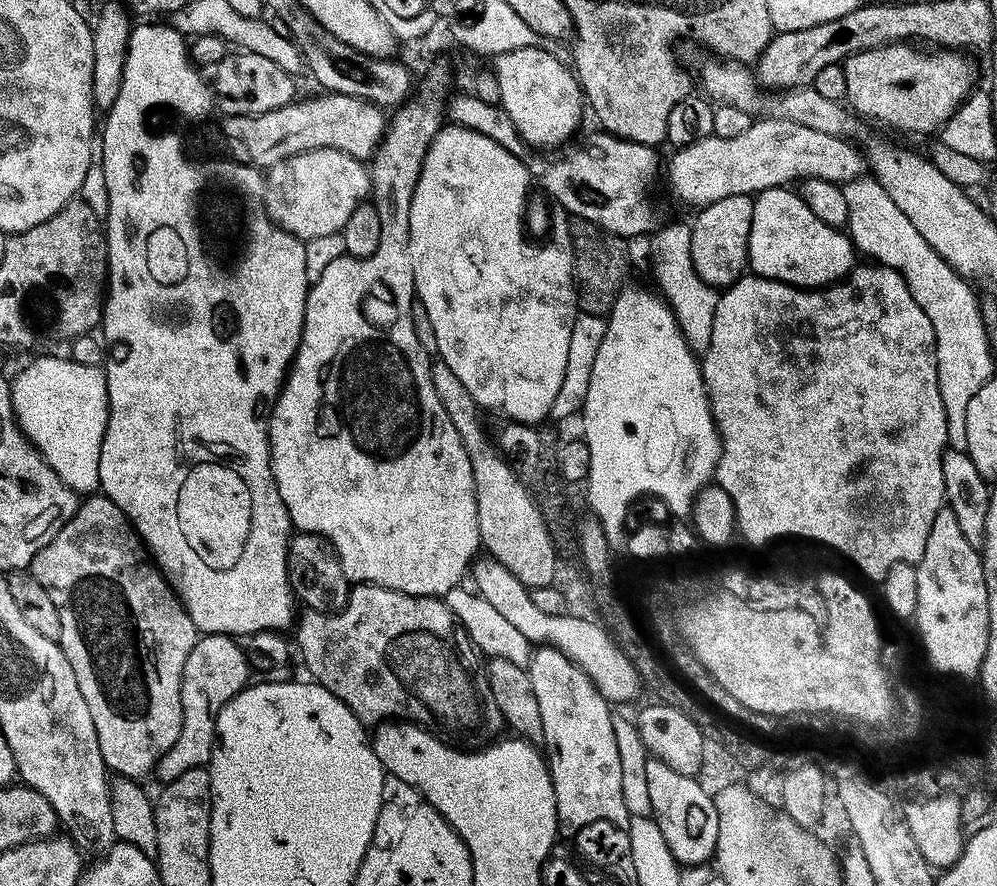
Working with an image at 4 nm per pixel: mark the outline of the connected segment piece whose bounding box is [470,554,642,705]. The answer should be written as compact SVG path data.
M484 554L471 565L470 580L475 591L490 606L494 606L510 621L518 631L536 646L556 648L566 658L570 658L594 682L594 686L613 705L624 704L642 692L642 683L634 665L628 661L615 640L605 628L599 628L592 620L583 620L580 616L547 616L536 610L531 602L529 589L496 559Z

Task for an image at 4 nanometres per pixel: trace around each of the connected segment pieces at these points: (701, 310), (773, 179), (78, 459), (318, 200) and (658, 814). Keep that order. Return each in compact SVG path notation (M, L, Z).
M661 223L656 231L647 237L648 252L652 255L652 276L656 279L655 287L665 304L676 315L680 332L686 338L688 347L697 354L703 354L710 342L710 326L714 326L717 289L710 287L694 270L690 258L691 227L685 224Z
M756 118L746 130L742 130L742 134L734 134L734 138L722 138L721 136L710 135L702 138L698 142L688 144L684 148L676 148L673 156L666 160L666 172L668 168L668 188L672 191L672 196L676 200L681 200L684 204L689 204L692 210L699 210L710 206L714 202L718 202L722 198L730 198L731 196L752 196L767 190L767 188L779 188L781 186L791 185L803 178L817 176L831 184L843 185L850 182L854 178L865 175L866 172L866 156L863 151L858 152L852 145L847 144L849 141L842 136L831 136L830 134L822 134L822 130L810 130L810 126L798 126L798 122L790 122L789 120L774 120L771 118Z
M40 356L10 380L16 422L44 455L54 474L78 494L99 489L98 462L108 425L108 391L103 367L82 366L71 358Z
M315 148L278 162L267 169L264 185L264 207L269 218L282 230L294 234L299 240L308 241L320 235L334 235L344 231L346 218L350 218L359 204L369 199L372 178L365 161L355 160L350 154L333 148Z
M649 758L646 762L646 790L650 790L650 816L655 820L658 829L662 832L666 845L670 848L670 854L680 866L685 864L704 864L716 855L716 843L718 842L718 810L713 793L703 790L703 783L697 777L678 774L678 770L670 770L666 762Z

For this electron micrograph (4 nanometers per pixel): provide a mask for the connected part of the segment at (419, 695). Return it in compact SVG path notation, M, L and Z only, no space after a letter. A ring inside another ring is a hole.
M357 583L355 587L349 591L348 601L339 605L338 610L331 612L301 611L294 624L294 633L295 632L296 640L294 636L294 644L298 649L298 656L304 659L304 664L308 667L309 674L312 675L309 677L311 677L315 683L321 684L326 690L330 690L330 694L334 694L334 698L338 698L346 706L350 706L352 713L354 713L365 726L375 726L392 721L411 722L413 724L419 724L437 734L443 734L445 737L453 736L453 738L448 737L453 741L460 740L465 736L465 738L472 743L469 745L472 746L483 745L485 742L499 737L501 733L503 733L500 731L505 731L506 725L504 716L498 710L498 702L494 702L494 694L490 694L490 682L488 681L487 675L485 675L483 671L476 672L476 667L479 666L480 660L482 664L482 653L480 649L477 648L475 642L468 637L464 627L457 622L456 615L450 611L443 599L435 596L411 596L410 594L399 592L393 588L387 588L386 586Z

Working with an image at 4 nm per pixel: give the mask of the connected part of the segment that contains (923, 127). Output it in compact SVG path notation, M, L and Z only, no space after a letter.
M908 42L855 52L842 64L847 103L857 117L889 124L900 132L935 133L973 91L976 68L964 56L960 50L925 50Z

